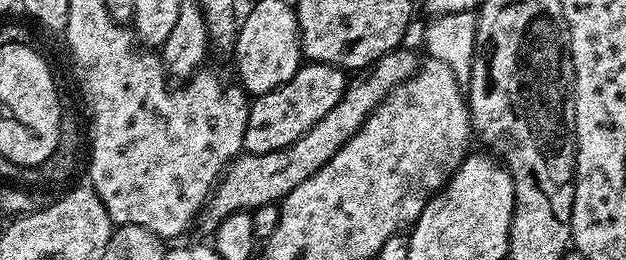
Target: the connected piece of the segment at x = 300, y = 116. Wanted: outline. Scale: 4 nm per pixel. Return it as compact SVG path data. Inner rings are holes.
M311 61L299 65L292 80L280 84L280 88L272 88L272 92L257 95L251 101L248 128L244 128L243 151L247 154L263 154L288 148L288 144L300 140L304 132L324 120L324 116L328 116L328 112L332 112L332 108L340 104L347 85L347 71L340 66Z

